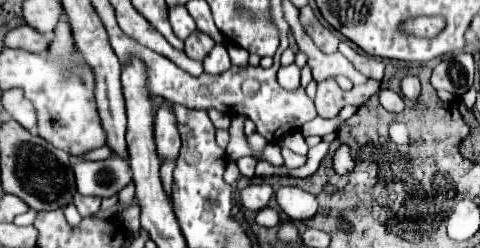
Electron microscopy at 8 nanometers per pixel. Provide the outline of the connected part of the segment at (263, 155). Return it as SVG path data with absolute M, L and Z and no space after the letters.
M268 144L268 146L260 152L260 160L266 160L266 162L270 162L270 164L274 164L274 166L282 166L282 164L284 164L284 158L282 158L282 154L280 154L280 146Z

